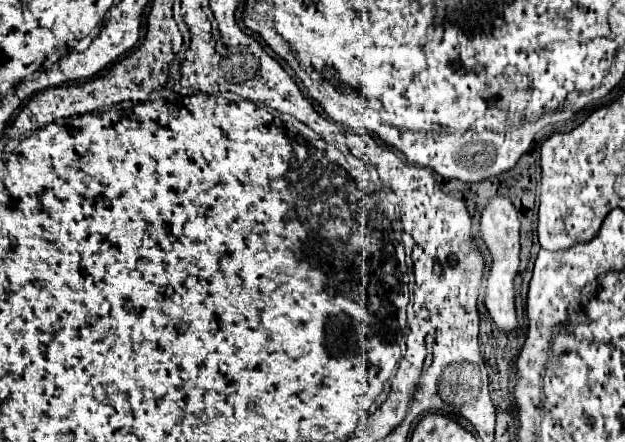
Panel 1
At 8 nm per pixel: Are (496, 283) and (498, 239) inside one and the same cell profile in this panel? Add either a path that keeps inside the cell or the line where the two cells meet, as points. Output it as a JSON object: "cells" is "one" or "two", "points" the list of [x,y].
{"cells":"one","points":[[499,261]]}

